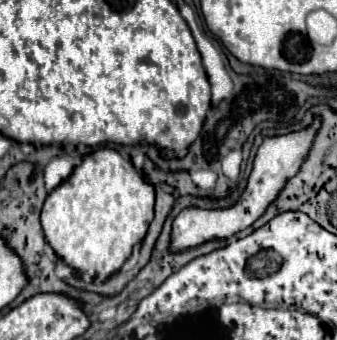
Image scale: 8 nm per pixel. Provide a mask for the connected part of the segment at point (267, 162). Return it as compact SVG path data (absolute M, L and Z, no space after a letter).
M312 120L312 124L304 130L290 132L284 136L268 136L260 144L254 166L248 178L248 184L236 204L230 208L216 208L216 210L204 210L204 208L184 208L172 222L172 232L170 232L170 248L174 252L182 252L182 248L198 248L198 244L206 244L210 240L226 240L244 228L252 226L264 212L266 204L270 200L278 200L278 192L286 186L286 180L290 176L298 174L298 168L302 168L302 160L310 154L310 144L314 144L314 136L318 134L318 120Z

